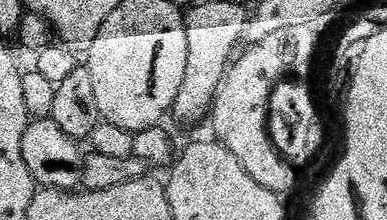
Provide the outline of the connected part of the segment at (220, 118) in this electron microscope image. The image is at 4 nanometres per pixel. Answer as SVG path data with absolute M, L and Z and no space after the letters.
M292 25L292 29L279 29L277 33L264 37L264 41L249 44L245 48L247 51L243 55L241 52L226 68L226 76L222 78L216 89L214 105L211 107L208 116L209 122L214 122L213 138L217 142L223 143L232 153L232 157L236 157L236 161L240 161L240 165L244 165L248 177L252 177L252 181L264 185L264 189L283 197L289 197L293 193L294 186L298 183L299 172L290 166L274 147L267 127L270 95L274 91L271 88L271 83L274 83L274 79L282 79L281 73L283 71L306 62L307 56L311 56L319 50L318 39L314 36L314 31L310 27L313 26Z

